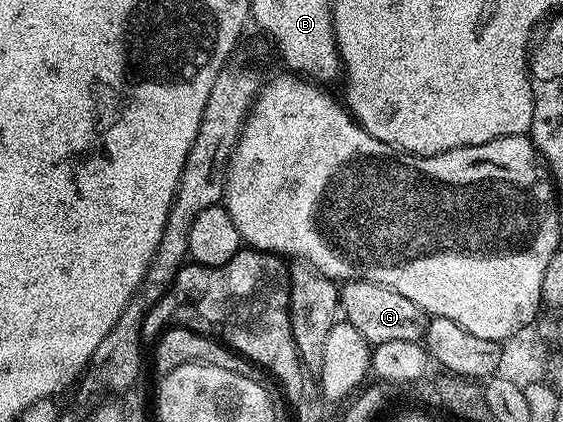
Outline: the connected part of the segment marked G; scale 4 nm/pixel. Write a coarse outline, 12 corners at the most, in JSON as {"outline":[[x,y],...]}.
{"outline":[[373,282],[340,286],[340,310],[372,346],[421,341],[429,315]]}

